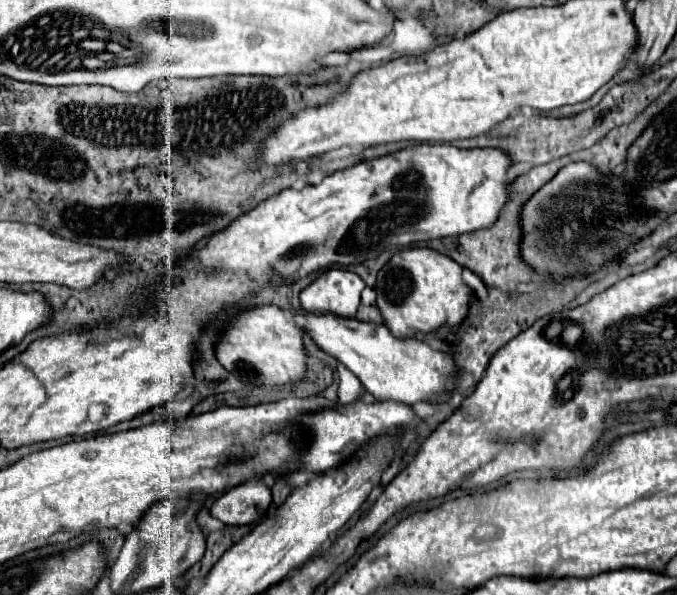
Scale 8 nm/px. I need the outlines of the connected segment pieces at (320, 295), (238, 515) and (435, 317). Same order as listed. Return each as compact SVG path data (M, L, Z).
M328 270L300 294L302 310L308 314L334 314L352 318L360 306L360 294L366 284L348 270Z
M244 484L234 492L224 492L210 506L210 514L228 526L244 526L258 522L272 504L266 484Z
M406 248L394 254L378 272L374 288L378 292L376 304L384 326L398 338L414 338L418 332L430 334L440 328L454 332L468 318L474 296L472 288L462 280L462 266L428 248Z

